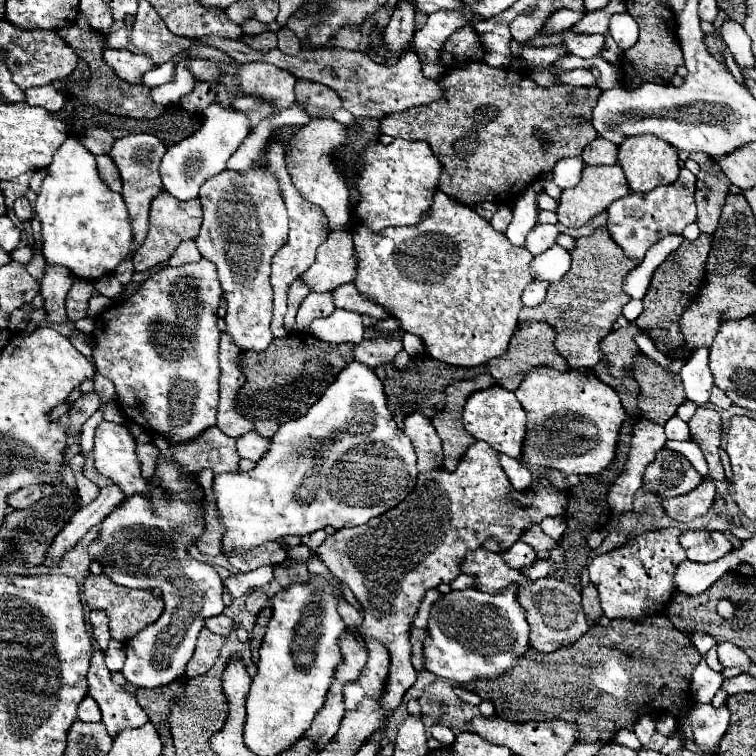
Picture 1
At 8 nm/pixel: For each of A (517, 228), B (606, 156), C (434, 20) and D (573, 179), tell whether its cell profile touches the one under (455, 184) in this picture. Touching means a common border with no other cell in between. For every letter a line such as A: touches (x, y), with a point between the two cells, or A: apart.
A: touches (529, 185)
B: touches (588, 144)
C: touches (443, 75)
D: touches (565, 157)

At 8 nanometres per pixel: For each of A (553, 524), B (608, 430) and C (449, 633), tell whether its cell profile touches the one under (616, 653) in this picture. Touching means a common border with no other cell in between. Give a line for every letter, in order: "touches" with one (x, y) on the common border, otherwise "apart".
A: apart
B: apart
C: touches (505, 671)

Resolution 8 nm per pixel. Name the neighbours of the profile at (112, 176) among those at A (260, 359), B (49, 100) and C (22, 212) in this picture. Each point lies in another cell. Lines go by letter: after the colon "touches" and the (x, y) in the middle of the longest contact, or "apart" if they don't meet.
A: apart
B: apart
C: apart

